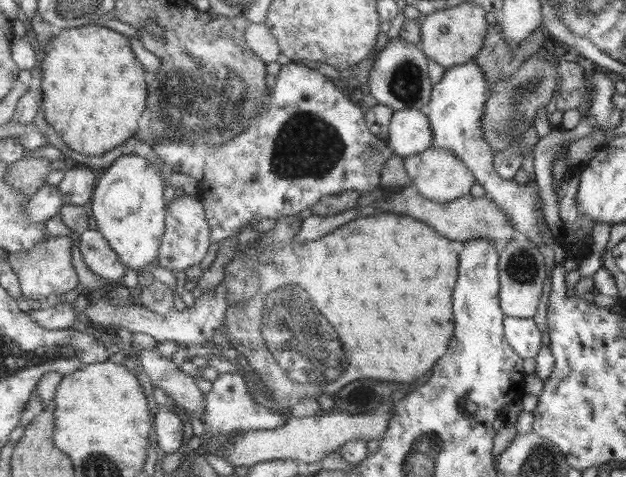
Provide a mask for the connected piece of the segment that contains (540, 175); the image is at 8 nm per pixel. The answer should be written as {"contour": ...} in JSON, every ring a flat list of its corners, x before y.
{"contour":[[586,122,578,123,573,129,564,130,561,127,550,128,549,132,540,137,533,148,533,171,537,194,541,198,541,216,543,222,556,237,561,232,562,221,558,217,558,201,556,201,556,186,553,186,551,164,555,154,572,141,578,140,595,130]]}

